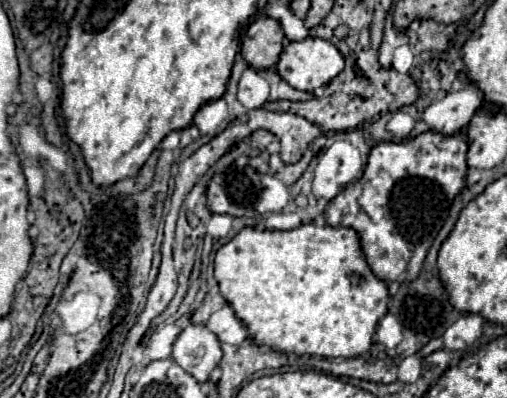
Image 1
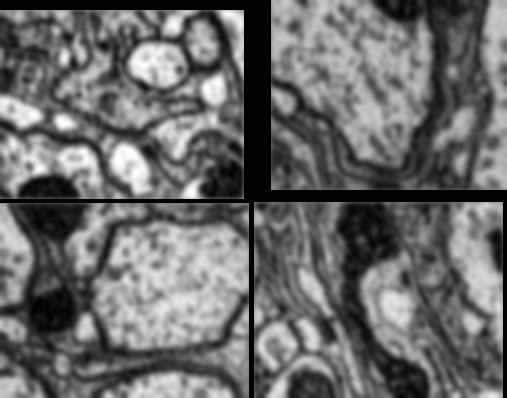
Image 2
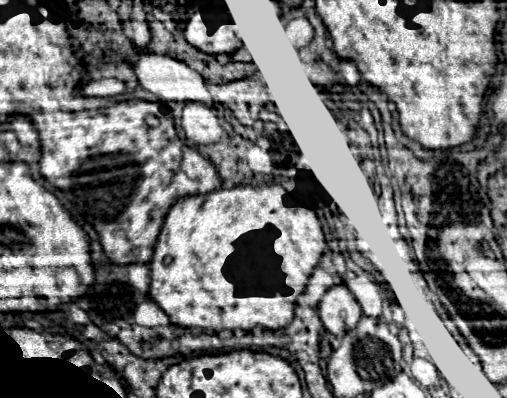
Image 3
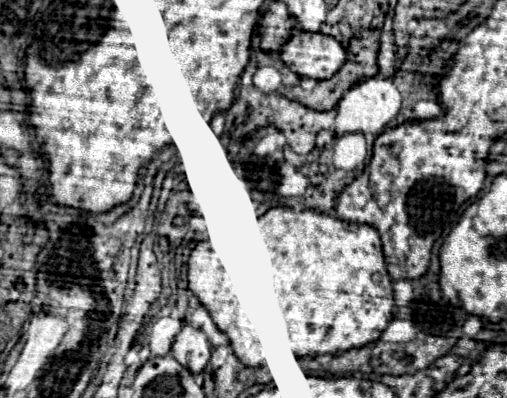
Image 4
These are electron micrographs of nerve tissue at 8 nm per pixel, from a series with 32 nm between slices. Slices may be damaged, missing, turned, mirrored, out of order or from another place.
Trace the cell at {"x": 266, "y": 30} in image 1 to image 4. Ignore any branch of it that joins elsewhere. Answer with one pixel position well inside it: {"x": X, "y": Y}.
{"x": 275, "y": 30}

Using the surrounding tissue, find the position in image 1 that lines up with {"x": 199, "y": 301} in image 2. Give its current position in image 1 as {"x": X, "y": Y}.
{"x": 272, "y": 306}

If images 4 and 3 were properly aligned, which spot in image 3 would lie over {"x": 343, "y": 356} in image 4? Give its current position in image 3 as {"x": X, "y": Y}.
{"x": 208, "y": 335}

